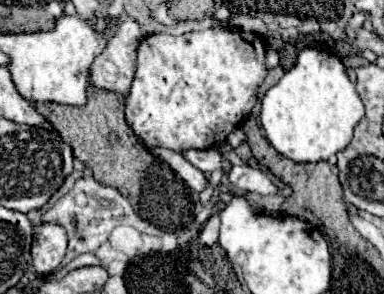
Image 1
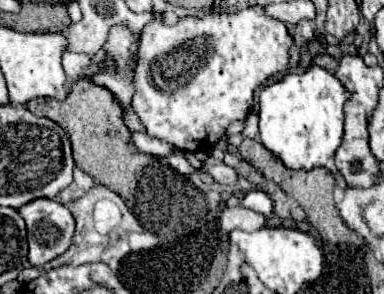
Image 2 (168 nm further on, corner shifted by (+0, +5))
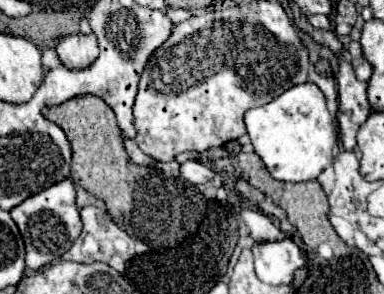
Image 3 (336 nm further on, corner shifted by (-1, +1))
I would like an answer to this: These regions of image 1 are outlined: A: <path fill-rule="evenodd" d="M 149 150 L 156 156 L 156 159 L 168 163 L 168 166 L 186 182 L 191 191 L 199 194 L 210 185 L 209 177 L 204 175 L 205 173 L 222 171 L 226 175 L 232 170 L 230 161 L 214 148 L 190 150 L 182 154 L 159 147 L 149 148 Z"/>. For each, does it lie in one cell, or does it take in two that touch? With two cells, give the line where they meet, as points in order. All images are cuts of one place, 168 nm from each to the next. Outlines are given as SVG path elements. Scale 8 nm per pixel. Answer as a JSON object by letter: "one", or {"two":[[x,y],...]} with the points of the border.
{"A":{"two":[[181,155],[193,164],[204,173]]}}

